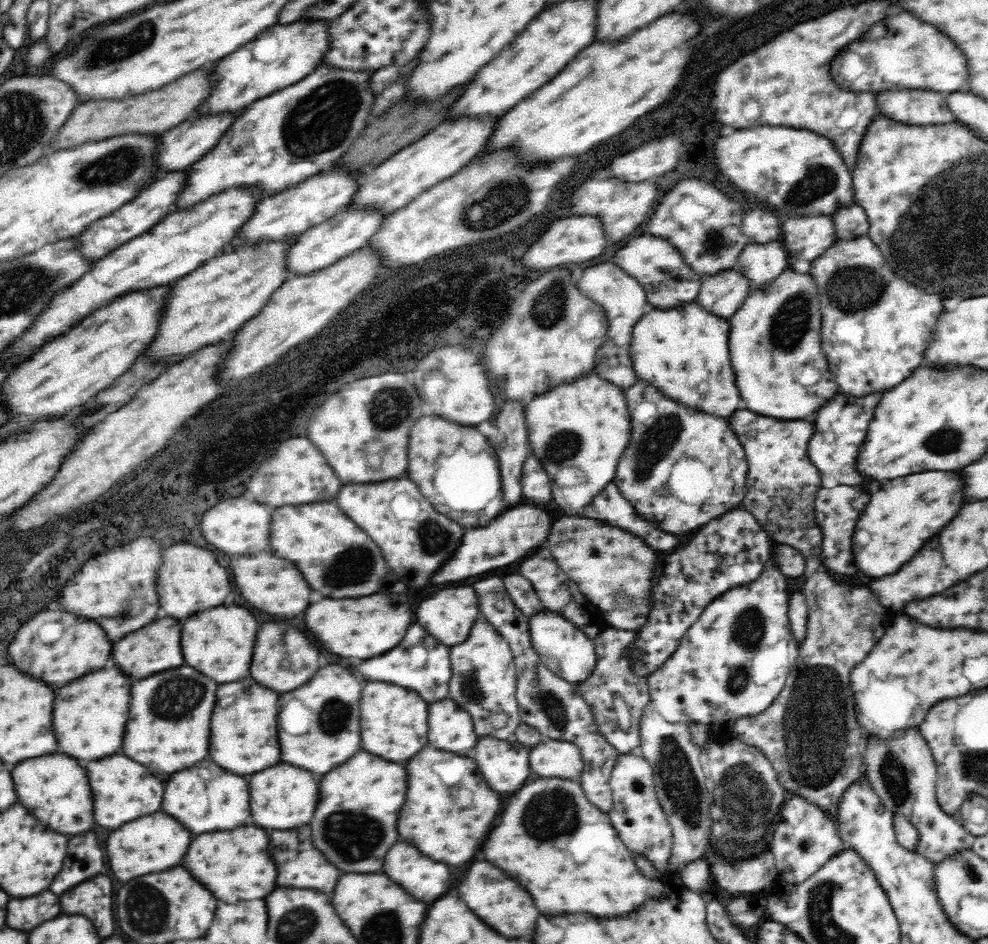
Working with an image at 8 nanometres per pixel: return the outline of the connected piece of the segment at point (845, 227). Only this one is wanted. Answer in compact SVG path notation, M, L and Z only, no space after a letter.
M856 202L839 207L833 215L837 239L862 236L869 232L869 220L865 208Z

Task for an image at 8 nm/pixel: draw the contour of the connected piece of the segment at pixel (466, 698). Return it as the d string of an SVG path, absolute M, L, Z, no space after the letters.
M484 618L478 619L464 644L456 644L450 649L452 658L452 678L448 686L448 696L456 704L464 707L473 720L488 720L496 730L484 728L478 736L494 736L500 740L513 738L521 723L519 706L515 697L517 668L513 652L507 641Z

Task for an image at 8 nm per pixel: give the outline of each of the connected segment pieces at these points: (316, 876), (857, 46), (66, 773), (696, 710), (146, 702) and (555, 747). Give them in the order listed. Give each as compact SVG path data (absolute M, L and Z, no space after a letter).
M310 826L272 832L270 840L272 840L270 852L278 864L278 870L280 870L278 872L278 886L284 886L284 888L316 888L322 892L334 890L342 872L334 864L330 864L318 848L314 848Z
M908 12L884 18L868 30L862 40L852 42L846 52L836 56L832 76L836 76L836 82L842 88L876 94L892 88L925 88L949 94L967 90L969 83L968 61L960 47L940 32L940 28L929 22L926 24Z
M48 754L20 762L12 770L18 800L36 812L40 822L60 834L80 834L94 824L94 794L90 788L88 772L80 762L66 754Z
M771 543L770 558L765 563L761 575L746 585L727 590L724 594L721 594L718 598L710 602L702 611L702 614L698 616L696 622L690 624L690 628L684 632L684 637L680 640L676 650L674 650L674 654L671 654L668 660L664 660L664 662L648 676L649 698L656 703L656 708L666 720L670 720L671 722L686 722L688 724L690 722L698 722L705 725L709 732L718 733L721 727L730 726L732 720L736 720L738 716L757 714L764 710L764 708L768 708L784 688L785 680L794 668L794 664L796 664L796 658L798 658L799 642L795 640L788 620L788 577L781 571L779 564L775 562L775 548L777 546L777 543Z
M192 666L164 670L132 686L132 710L122 752L132 760L162 772L180 772L208 756L210 718L218 684Z
M544 738L529 749L531 770L537 777L556 777L580 782L584 770L581 750L569 740Z

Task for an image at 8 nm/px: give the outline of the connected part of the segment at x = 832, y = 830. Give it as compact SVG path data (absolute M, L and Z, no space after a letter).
M795 793L788 794L782 802L767 842L775 859L777 873L784 876L785 882L790 884L800 884L813 876L845 847L836 822L820 810L818 805L807 802L804 797L796 796Z

